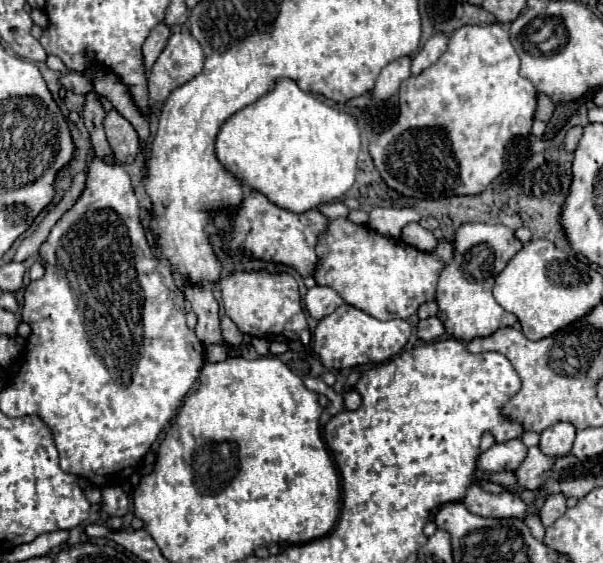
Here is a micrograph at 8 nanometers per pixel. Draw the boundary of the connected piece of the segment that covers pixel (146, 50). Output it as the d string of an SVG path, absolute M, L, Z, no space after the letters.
M157 24L157 26L153 28L153 32L147 36L147 40L145 40L145 44L143 44L143 62L145 62L145 70L149 70L149 68L155 64L157 56L161 54L161 50L163 50L165 44L167 44L169 34L171 34L169 26Z

